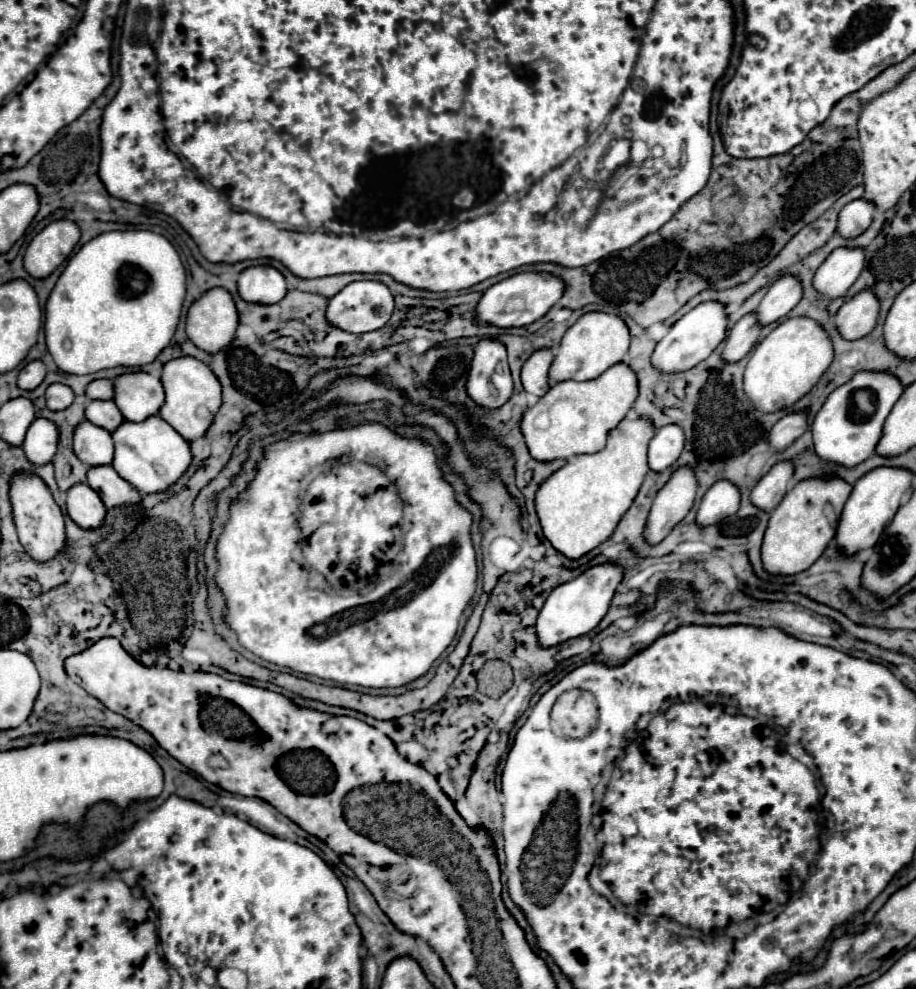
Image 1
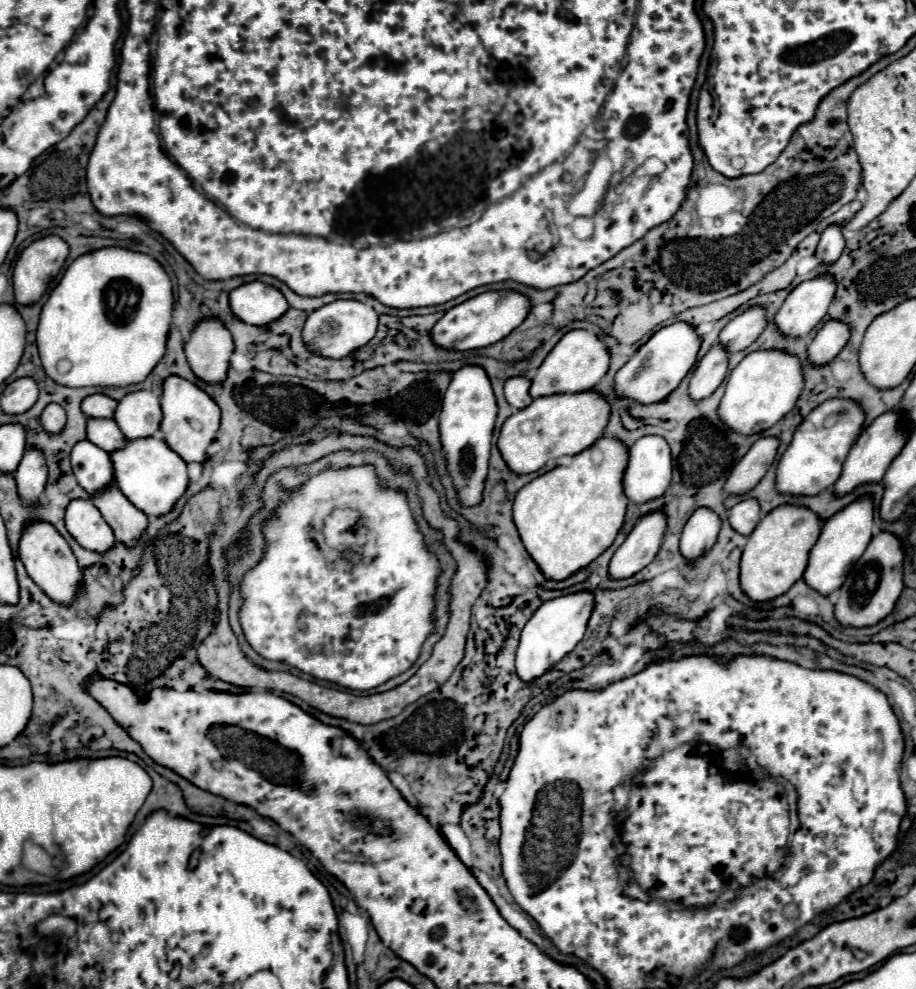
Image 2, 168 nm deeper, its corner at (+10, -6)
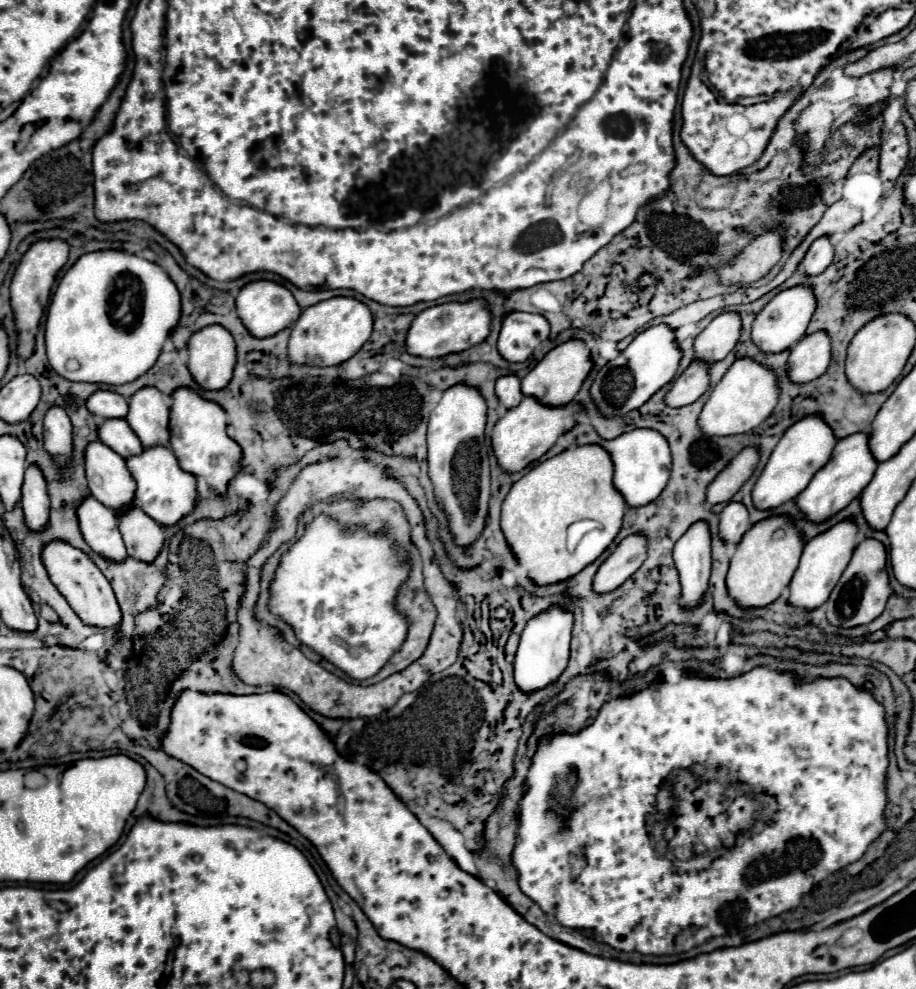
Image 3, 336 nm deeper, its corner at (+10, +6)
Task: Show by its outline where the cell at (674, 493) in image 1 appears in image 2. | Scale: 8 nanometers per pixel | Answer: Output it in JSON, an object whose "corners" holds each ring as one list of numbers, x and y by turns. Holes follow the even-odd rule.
{"corners":[[648,512,644,514,632,532,626,536,624,544,616,550,610,562,612,578,628,578,648,566,656,552,660,550,660,540,664,538,664,528,668,528,668,520,664,520,664,512]]}

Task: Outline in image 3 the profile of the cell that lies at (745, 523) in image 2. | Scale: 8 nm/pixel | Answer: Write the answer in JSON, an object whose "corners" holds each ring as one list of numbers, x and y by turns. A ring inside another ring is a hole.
{"corners":[[738,502,726,504,726,508,720,512,720,524,718,524,720,540,726,544,738,544,748,528,750,524,746,508]]}

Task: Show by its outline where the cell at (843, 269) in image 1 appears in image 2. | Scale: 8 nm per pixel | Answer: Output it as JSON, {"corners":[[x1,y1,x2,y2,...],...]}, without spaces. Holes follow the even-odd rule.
{"corners":[[816,276,798,284,774,316,776,326,786,336,806,336,826,316,834,294,832,276]]}

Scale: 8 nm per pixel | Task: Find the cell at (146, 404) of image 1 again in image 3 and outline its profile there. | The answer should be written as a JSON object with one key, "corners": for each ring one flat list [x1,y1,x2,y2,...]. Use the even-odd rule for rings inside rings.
{"corners":[[142,388,132,398,128,398,130,412,126,422,136,432,144,448,166,446,170,440,168,416,170,416,170,398,156,388]]}

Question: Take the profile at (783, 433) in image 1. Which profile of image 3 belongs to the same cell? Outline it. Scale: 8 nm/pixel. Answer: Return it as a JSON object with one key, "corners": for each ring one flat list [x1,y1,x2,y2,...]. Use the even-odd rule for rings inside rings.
{"corners":[[744,448,718,476,716,480,708,486,706,492,706,502,710,506,728,502,738,488,752,476,754,468,758,464,758,450,756,448]]}

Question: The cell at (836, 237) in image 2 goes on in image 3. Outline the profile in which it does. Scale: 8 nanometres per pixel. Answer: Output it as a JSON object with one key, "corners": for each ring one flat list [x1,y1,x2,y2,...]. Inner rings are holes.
{"corners":[[818,238,818,240,810,246,810,250,806,252,806,256,804,256,800,268,804,270,804,274,816,276,816,274,824,272,824,270,830,266,832,256,834,256,834,248,832,248,830,240,828,240,828,238]]}

